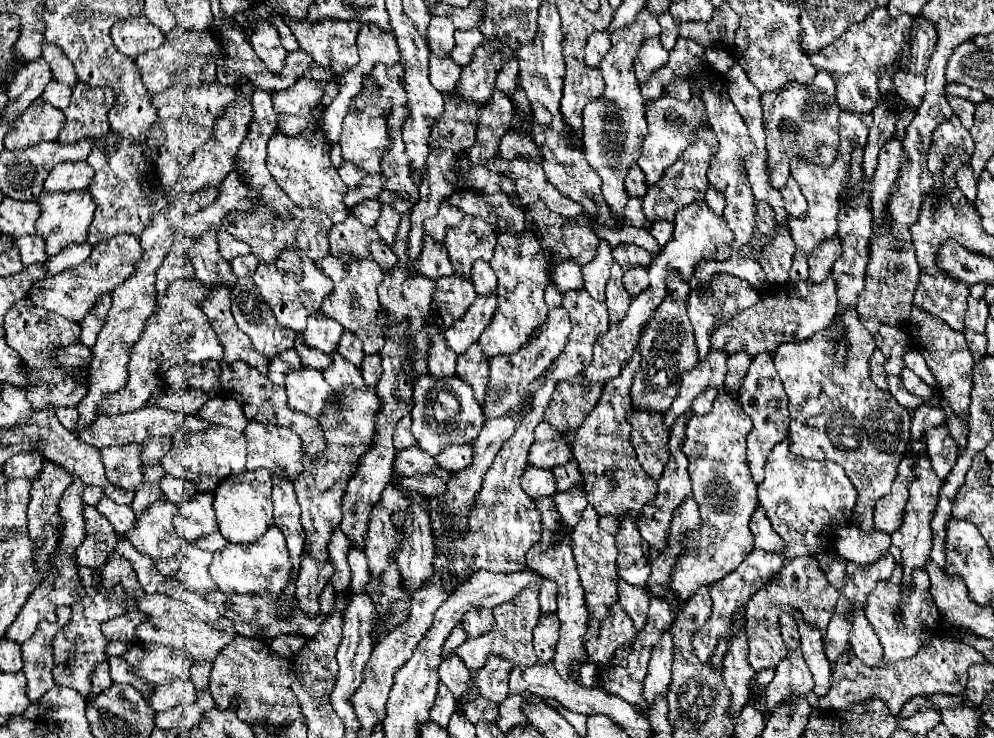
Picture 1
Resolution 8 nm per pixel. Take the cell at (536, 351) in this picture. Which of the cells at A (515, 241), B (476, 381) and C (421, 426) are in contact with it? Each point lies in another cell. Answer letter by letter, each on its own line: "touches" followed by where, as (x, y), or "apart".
A: touches (513, 353)
B: touches (487, 381)
C: touches (483, 412)

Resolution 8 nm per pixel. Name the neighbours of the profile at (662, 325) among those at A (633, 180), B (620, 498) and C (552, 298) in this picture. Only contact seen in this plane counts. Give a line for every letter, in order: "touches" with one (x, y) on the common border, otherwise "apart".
A: apart
B: touches (633, 377)
C: apart

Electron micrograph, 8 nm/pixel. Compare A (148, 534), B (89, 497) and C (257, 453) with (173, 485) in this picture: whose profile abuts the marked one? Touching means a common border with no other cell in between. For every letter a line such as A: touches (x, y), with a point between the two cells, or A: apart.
A: touches (170, 500)
B: apart
C: apart

